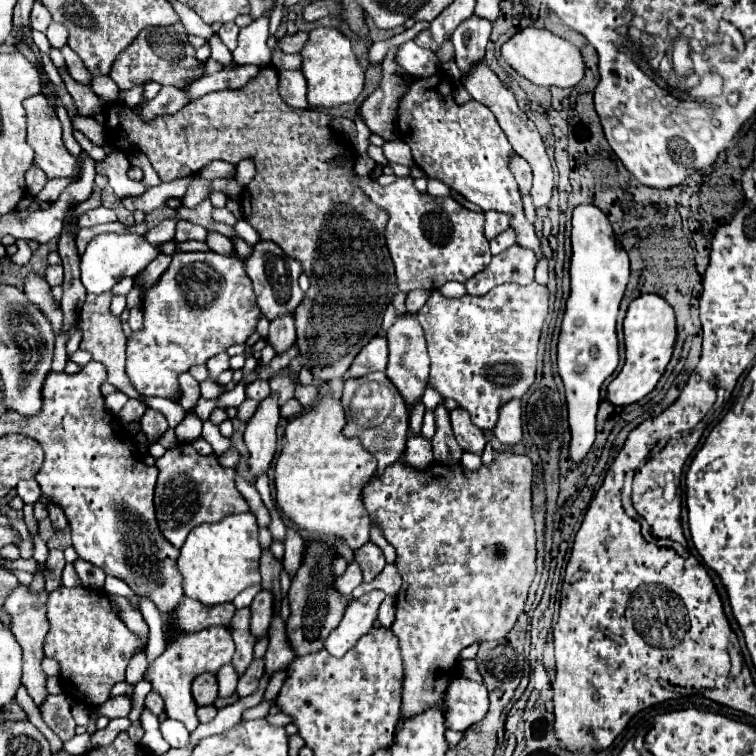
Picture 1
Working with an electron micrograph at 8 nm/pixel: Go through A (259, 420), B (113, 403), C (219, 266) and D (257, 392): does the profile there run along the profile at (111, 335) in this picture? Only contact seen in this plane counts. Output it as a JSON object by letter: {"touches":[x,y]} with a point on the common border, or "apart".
{"A":"apart","B":{"touches":[123,393]},"C":{"touches":[127,372]},"D":"apart"}

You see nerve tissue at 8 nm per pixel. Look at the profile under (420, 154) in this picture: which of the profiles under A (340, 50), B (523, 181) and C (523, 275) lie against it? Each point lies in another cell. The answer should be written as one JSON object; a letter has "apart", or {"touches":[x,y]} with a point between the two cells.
{"A":"apart","B":{"touches":[513,174]},"C":{"touches":[530,250]}}

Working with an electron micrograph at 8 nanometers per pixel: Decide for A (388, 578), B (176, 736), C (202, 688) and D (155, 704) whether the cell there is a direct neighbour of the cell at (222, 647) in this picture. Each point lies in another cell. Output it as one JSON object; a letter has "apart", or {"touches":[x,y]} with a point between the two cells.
{"A":"apart","B":{"touches":[180,722]},"C":{"touches":[191,684]},"D":{"touches":[161,697]}}

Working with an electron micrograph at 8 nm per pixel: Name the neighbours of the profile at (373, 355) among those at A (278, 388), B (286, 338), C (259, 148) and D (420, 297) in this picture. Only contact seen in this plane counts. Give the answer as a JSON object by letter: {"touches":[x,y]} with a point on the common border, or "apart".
{"A":"apart","B":"apart","C":{"touches":[359,351]},"D":"apart"}

